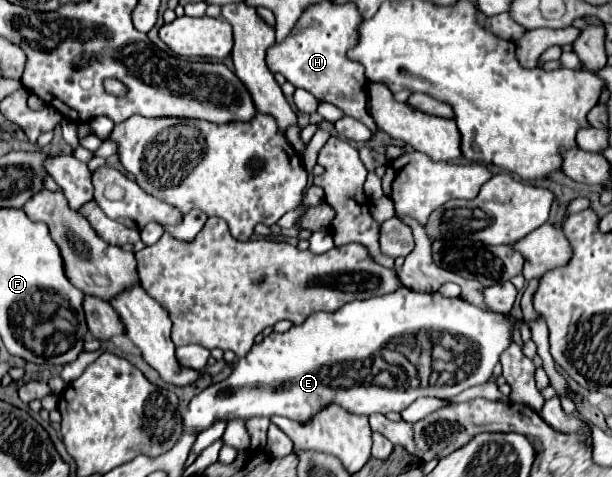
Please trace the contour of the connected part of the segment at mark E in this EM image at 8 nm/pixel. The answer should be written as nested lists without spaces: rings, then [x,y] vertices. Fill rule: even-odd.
[[[404,286],[392,294],[348,302],[336,312],[314,312],[304,320],[304,324],[292,326],[284,334],[270,332],[264,336],[260,344],[254,344],[252,350],[240,358],[226,380],[216,382],[194,396],[182,414],[182,432],[198,436],[220,420],[230,422],[236,418],[254,416],[286,416],[304,424],[330,404],[336,404],[356,416],[370,416],[402,412],[420,396],[454,398],[462,390],[490,380],[500,354],[512,344],[512,334],[522,324],[526,324],[524,318],[482,310],[460,296],[446,298],[438,292],[414,292]],[[418,330],[448,330],[454,336],[468,336],[470,340],[478,342],[478,370],[470,370],[468,376],[462,376],[458,384],[408,388],[408,392],[396,392],[396,388],[368,382],[370,360],[380,354],[380,350],[392,338],[400,338]]]

